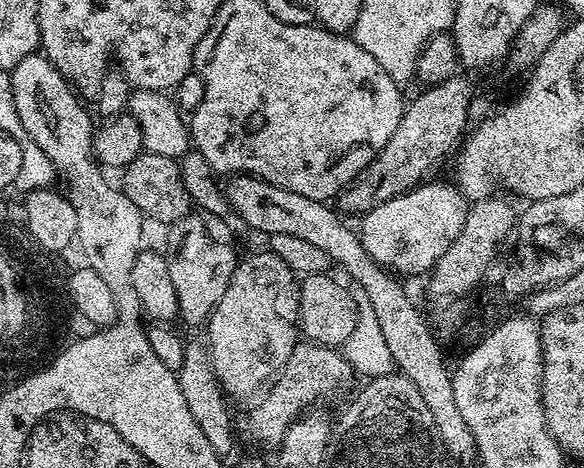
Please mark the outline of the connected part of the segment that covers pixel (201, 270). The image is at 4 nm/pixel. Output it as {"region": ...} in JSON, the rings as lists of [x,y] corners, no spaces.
{"region":[[[191,212],[169,225],[164,254],[170,280],[178,298],[179,319],[190,326],[201,327],[227,291],[234,275],[238,255],[227,221],[215,220],[211,214]]]}

